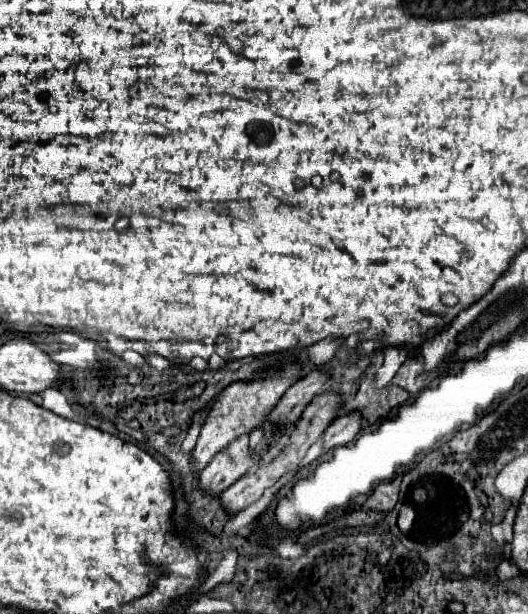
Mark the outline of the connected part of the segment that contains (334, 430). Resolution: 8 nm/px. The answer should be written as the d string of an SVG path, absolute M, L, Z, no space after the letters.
M347 412L347 416L337 416L325 430L325 444L323 444L325 452L335 446L349 444L351 440L355 440L361 428L363 428L363 418L355 416L355 412Z

